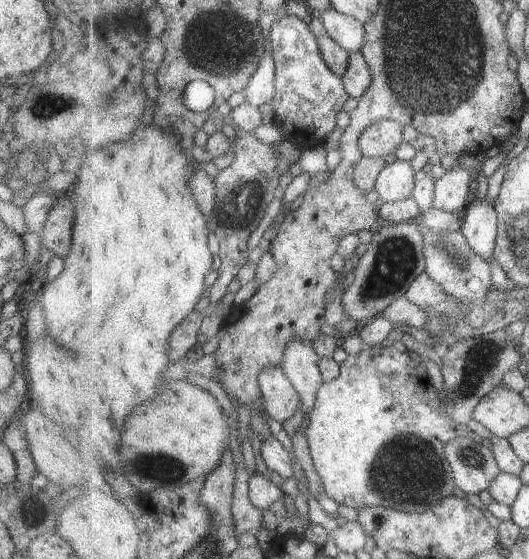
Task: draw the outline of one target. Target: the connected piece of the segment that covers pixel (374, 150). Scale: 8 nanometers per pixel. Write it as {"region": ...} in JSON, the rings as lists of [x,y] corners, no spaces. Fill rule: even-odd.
{"region":[[[380,120],[371,124],[359,137],[359,148],[365,157],[384,157],[403,142],[403,125],[399,121]]]}

